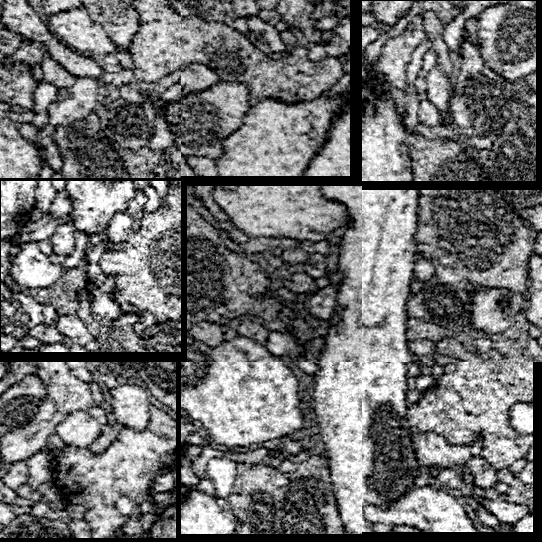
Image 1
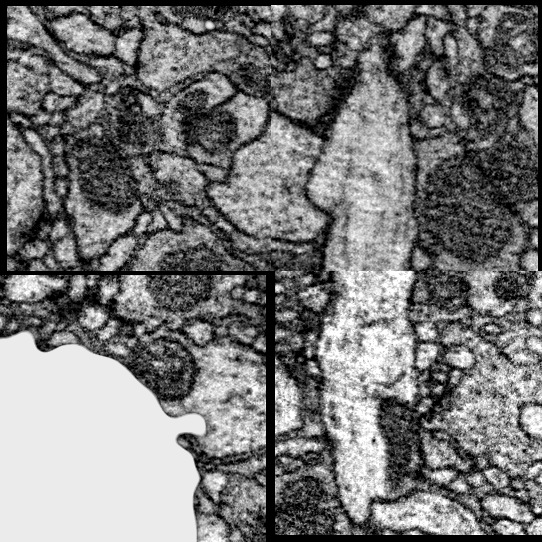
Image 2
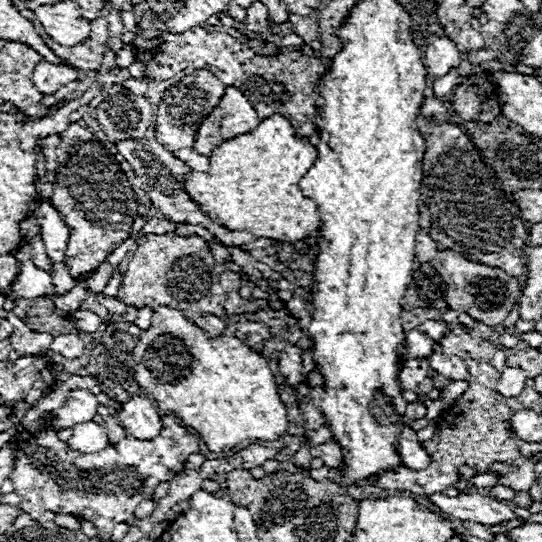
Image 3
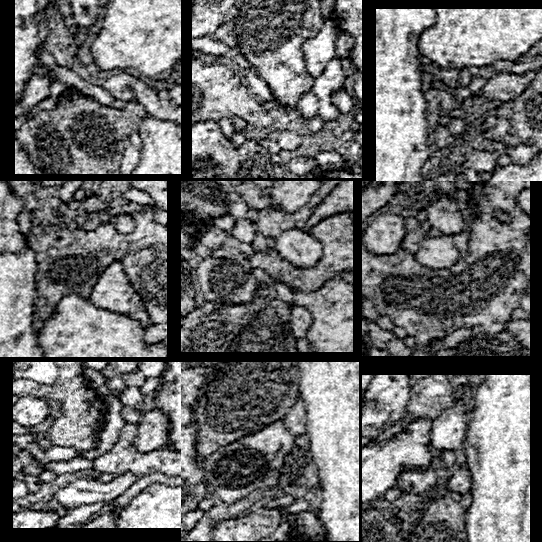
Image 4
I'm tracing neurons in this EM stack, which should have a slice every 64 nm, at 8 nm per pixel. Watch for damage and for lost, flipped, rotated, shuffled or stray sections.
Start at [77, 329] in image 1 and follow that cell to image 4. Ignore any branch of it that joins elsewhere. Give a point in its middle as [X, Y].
[300, 166]

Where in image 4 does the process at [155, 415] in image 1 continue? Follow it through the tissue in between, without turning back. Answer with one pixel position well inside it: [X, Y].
[486, 285]

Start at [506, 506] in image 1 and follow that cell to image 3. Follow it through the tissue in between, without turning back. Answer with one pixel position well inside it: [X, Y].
[490, 512]

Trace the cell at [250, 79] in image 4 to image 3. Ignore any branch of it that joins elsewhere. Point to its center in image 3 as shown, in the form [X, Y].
[97, 282]

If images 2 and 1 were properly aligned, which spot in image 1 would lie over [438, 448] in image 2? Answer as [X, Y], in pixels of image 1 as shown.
[425, 444]

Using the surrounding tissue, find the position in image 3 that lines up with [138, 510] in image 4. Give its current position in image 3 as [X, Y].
[415, 525]

